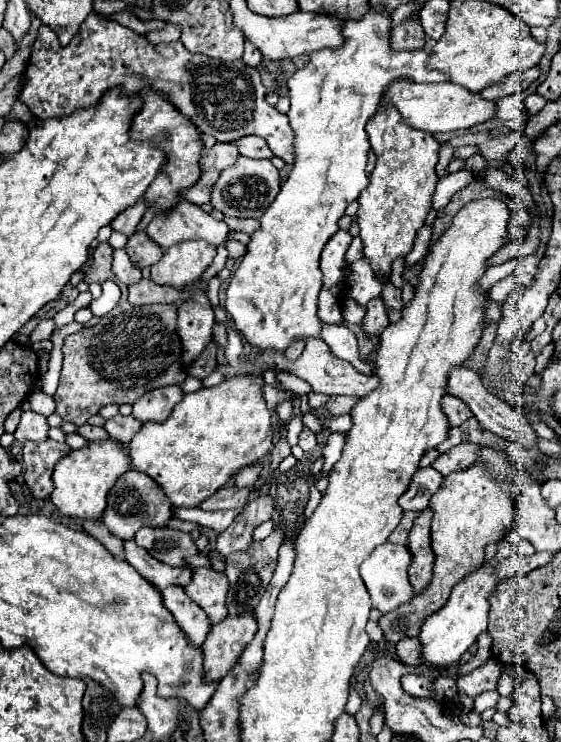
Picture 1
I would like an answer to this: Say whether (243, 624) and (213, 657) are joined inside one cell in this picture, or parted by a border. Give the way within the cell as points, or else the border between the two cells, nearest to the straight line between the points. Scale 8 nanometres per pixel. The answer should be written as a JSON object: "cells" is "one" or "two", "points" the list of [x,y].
{"cells":"one","points":[[219,632]]}

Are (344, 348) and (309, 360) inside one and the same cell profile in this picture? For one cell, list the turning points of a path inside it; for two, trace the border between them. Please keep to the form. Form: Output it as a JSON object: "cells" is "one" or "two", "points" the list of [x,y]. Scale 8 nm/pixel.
{"cells":"two","points":[[320,338],[328,344],[330,351],[336,357],[348,361],[348,363],[351,363],[360,373],[367,375],[367,377],[373,374]]}

